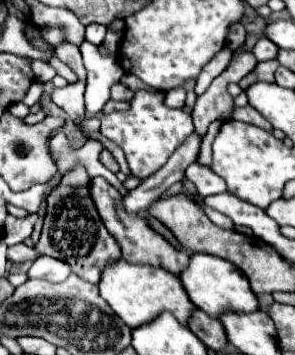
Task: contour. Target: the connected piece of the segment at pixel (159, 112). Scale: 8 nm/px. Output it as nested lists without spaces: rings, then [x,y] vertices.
[[[145,90],[135,92],[129,110],[111,112],[101,118],[101,134],[125,152],[129,168],[137,178],[147,178],[157,172],[192,132],[194,125],[190,113],[181,108],[167,108],[163,104],[163,94],[151,94]]]

